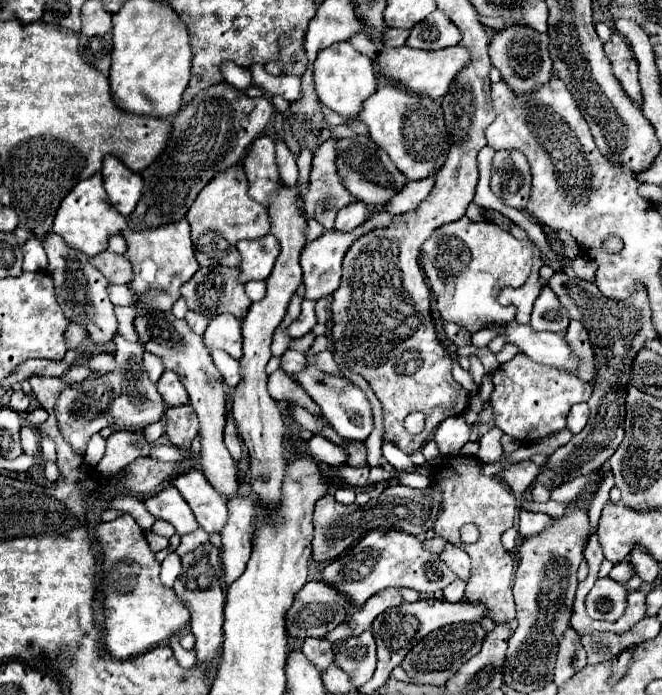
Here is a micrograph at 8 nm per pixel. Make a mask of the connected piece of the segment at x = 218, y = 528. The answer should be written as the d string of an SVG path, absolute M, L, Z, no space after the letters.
M191 469L185 475L173 479L171 483L179 489L179 493L193 509L201 529L205 529L209 535L223 531L229 517L225 507L227 499L219 495L219 491L211 487L211 483L207 483L205 475L199 469Z

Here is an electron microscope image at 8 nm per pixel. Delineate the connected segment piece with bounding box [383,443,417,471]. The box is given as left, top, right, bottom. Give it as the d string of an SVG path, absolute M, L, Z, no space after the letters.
M385 443L383 445L383 455L385 455L385 459L391 463L391 467L395 469L395 471L415 471L417 467L411 463L411 459L409 459L409 455L405 455L397 445L393 445L393 443Z

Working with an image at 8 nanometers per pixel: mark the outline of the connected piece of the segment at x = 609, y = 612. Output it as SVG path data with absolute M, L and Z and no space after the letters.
M597 579L595 587L589 591L585 605L591 619L603 619L603 621L617 621L625 611L625 599L627 589L621 583L615 583L613 579Z

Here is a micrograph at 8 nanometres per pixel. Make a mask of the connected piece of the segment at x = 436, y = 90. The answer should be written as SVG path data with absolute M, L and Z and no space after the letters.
M407 45L399 47L399 49L383 47L383 51L377 57L377 63L379 63L379 69L385 77L399 81L411 93L427 95L431 99L441 99L441 97L447 95L447 91L449 91L453 79L457 77L457 73L463 67L469 67L471 53L463 45L445 47L445 49L437 49L437 51L421 51L421 49L411 49Z

